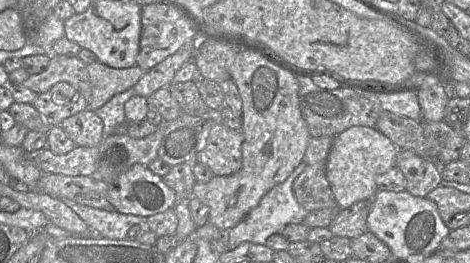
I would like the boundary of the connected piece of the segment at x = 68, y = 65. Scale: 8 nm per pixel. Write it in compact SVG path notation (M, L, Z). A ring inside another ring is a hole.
M52 55L50 63L45 71L36 75L30 75L21 85L35 92L36 94L43 94L49 91L52 86L58 82L67 82L75 87L83 95L88 102L88 108L91 104L92 87L90 82L87 65L82 62L77 56L67 57L64 55Z

